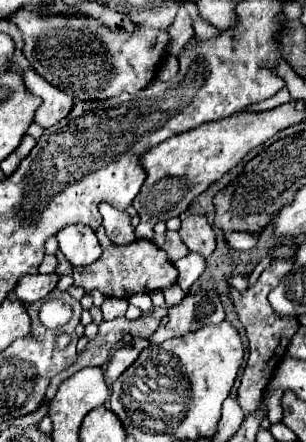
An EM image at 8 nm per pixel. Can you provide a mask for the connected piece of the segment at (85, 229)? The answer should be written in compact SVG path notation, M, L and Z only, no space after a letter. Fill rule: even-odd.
M69 224L57 234L59 250L73 266L89 266L99 256L99 240L95 232L85 224Z

